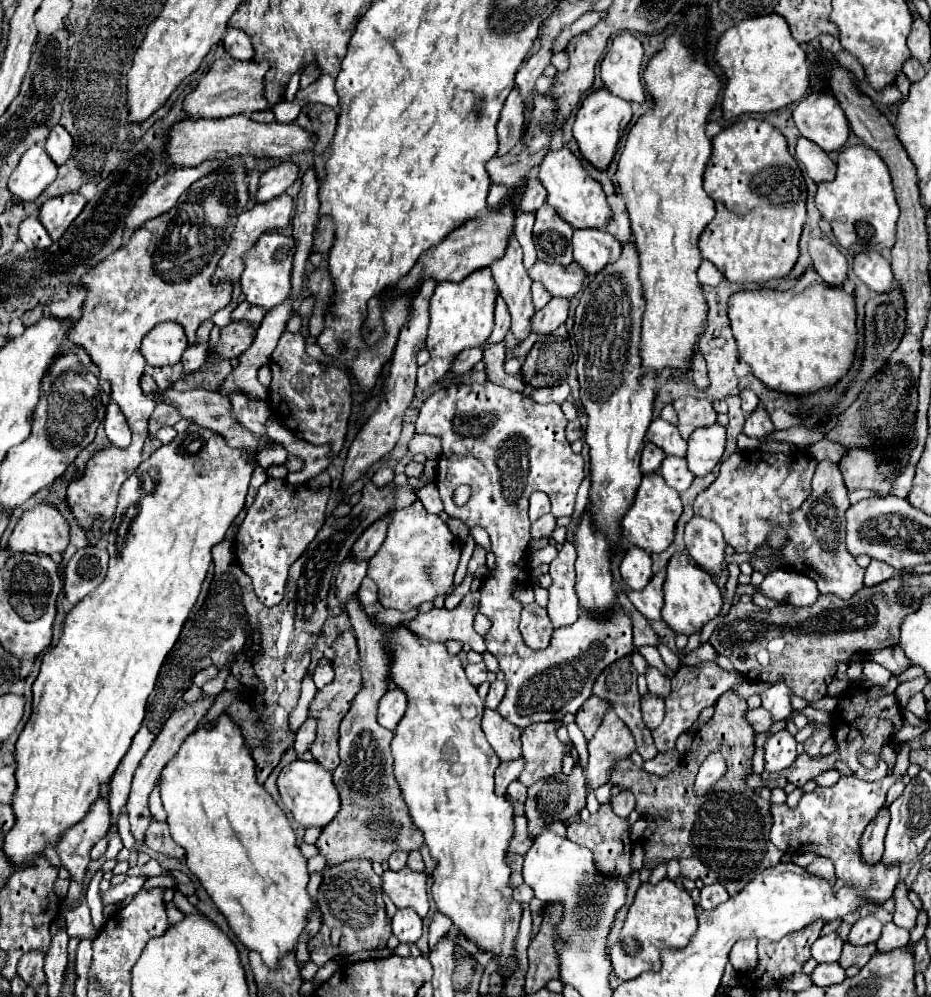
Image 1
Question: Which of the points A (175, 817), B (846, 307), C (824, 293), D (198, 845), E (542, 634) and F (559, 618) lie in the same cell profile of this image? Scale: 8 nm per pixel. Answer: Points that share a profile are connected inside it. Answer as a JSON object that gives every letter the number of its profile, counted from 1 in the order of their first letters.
{"A":1,"B":2,"C":2,"D":1,"E":3,"F":4}

